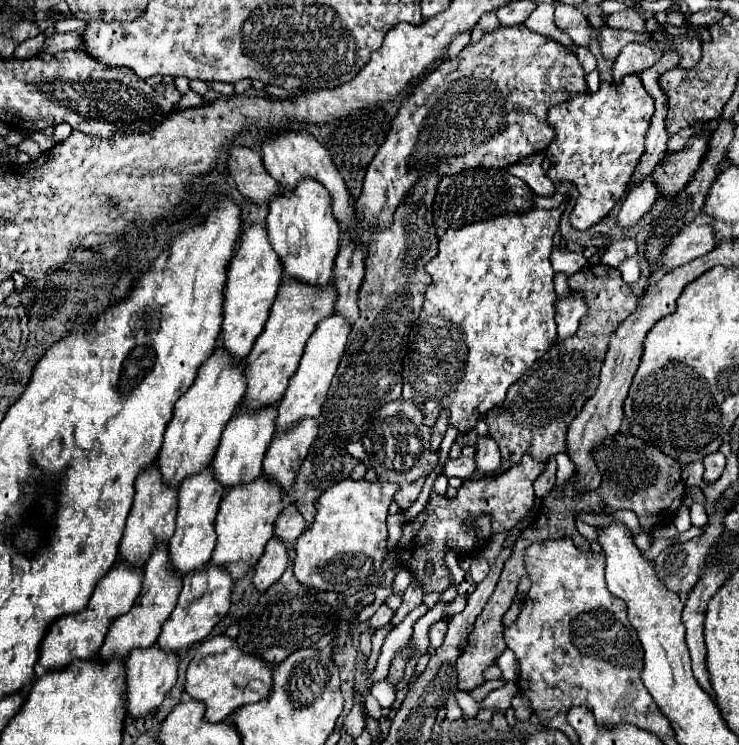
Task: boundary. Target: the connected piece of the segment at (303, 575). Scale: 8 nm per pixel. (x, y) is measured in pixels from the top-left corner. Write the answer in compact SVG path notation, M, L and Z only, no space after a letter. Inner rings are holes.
M344 479L344 483L336 483L336 487L330 487L328 491L324 491L324 495L320 495L320 503L316 503L316 519L310 525L308 531L304 531L298 539L296 539L296 557L294 557L294 575L300 581L300 585L304 587L314 587L318 591L348 591L350 589L350 581L346 581L346 569L352 567L356 571L364 571L364 579L372 577L384 557L388 555L384 551L386 547L386 517L388 517L388 507L392 503L394 493L398 491L398 487L394 483L388 481L352 481L352 479Z

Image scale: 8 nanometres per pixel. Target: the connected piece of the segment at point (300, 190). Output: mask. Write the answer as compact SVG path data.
M304 179L296 187L296 195L280 195L270 203L268 213L268 239L272 249L278 253L284 277L292 277L304 285L326 287L332 279L332 263L340 247L340 227L332 219L328 191L312 179Z

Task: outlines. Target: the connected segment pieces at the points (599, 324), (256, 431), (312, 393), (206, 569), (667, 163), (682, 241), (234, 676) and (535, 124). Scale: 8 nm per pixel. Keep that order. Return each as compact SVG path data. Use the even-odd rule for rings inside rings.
M588 265L580 269L568 277L568 287L584 295L590 307L590 313L580 321L576 337L548 349L526 373L526 383L516 381L504 405L486 413L488 435L496 439L504 461L518 463L524 453L530 453L536 461L548 461L566 451L568 425L598 387L598 373L608 351L608 341L616 327L638 307L632 287L622 279L618 269L608 265Z
M270 407L270 411L264 411L264 415L234 415L224 433L222 441L218 445L218 451L212 459L214 479L228 491L236 485L252 483L262 475L262 459L264 453L272 441L272 415L276 415L276 407Z
M332 315L328 319L322 319L316 325L316 331L310 335L304 355L300 359L300 365L296 369L296 373L290 377L288 381L288 389L278 405L278 417L276 417L276 433L280 431L288 431L294 425L298 425L302 419L306 417L320 417L322 413L322 403L326 401L328 389L330 389L330 381L336 373L338 361L344 353L346 347L346 339L348 339L348 331L350 331L350 323L346 323L344 319Z
M204 565L200 571L194 571L190 575L186 575L182 579L182 591L178 597L178 603L174 607L174 611L170 613L170 617L164 621L162 625L162 633L156 641L156 645L166 651L166 653L182 653L184 649L192 647L194 643L202 641L208 637L208 633L214 629L214 625L228 613L230 609L230 593L232 593L232 579L230 575L226 575L220 567L214 565ZM196 575L206 575L204 579L208 581L208 587L204 593L198 593L198 589L194 589L192 579L196 579Z
M692 135L686 147L678 153L666 155L654 169L652 177L658 183L658 191L662 197L672 197L680 189L686 187L694 171L700 167L702 159L708 153L710 139L704 135Z
M698 213L696 219L688 227L684 227L676 235L676 239L672 239L662 261L668 269L674 269L674 267L686 265L692 259L704 257L716 245L718 245L718 239L714 233L714 219L706 213Z
M226 635L212 637L198 647L194 659L188 665L184 685L184 691L190 693L190 697L206 703L208 721L226 721L236 709L268 697L270 689L272 689L272 665L244 653L238 641Z
M500 25L478 43L470 43L456 59L442 61L422 79L420 85L414 87L410 97L402 103L386 141L368 165L356 209L364 213L370 227L372 223L388 223L388 219L392 219L392 211L412 189L412 183L428 171L454 175L472 167L502 169L528 155L544 153L556 135L556 129L548 123L548 109L584 89L586 73L570 49L532 33L524 25Z

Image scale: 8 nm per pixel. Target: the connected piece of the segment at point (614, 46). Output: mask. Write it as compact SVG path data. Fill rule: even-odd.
M604 27L604 29L598 33L598 41L600 41L600 45L602 45L602 53L606 55L606 59L616 59L618 53L620 53L620 49L622 49L626 43L632 43L632 41L644 41L644 43L648 43L650 47L656 47L650 37L644 37L644 35L638 35L638 33L630 33L630 31L610 29L610 27Z

